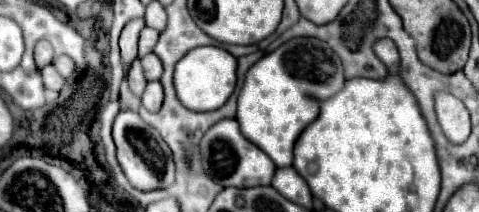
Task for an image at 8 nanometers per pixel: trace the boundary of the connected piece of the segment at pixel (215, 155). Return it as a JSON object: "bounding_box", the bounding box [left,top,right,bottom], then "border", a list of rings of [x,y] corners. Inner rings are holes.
{"bounding_box":[200,119,276,187],"border":[[[222,119],[214,123],[200,141],[200,155],[202,155],[202,169],[222,187],[256,187],[256,185],[270,185],[276,165],[272,159],[250,143],[238,129],[236,119]]]}

